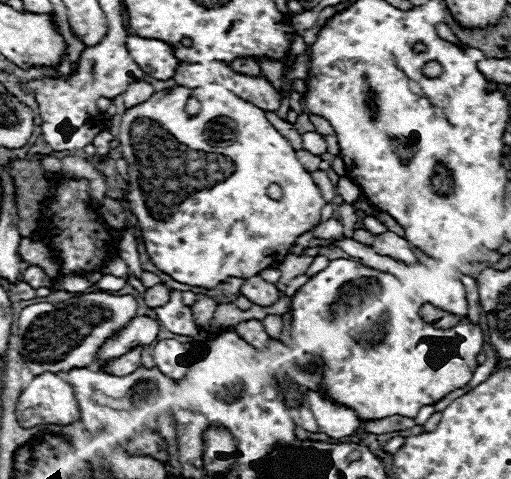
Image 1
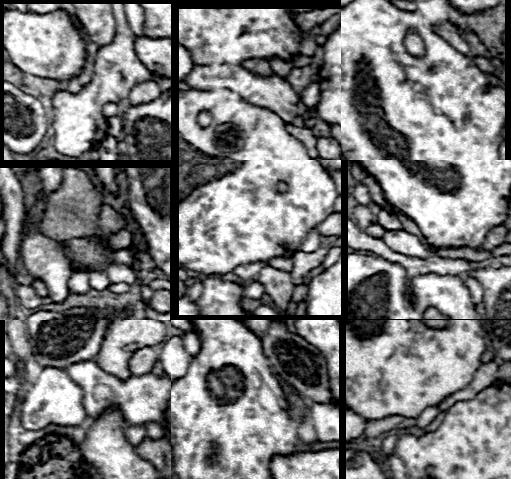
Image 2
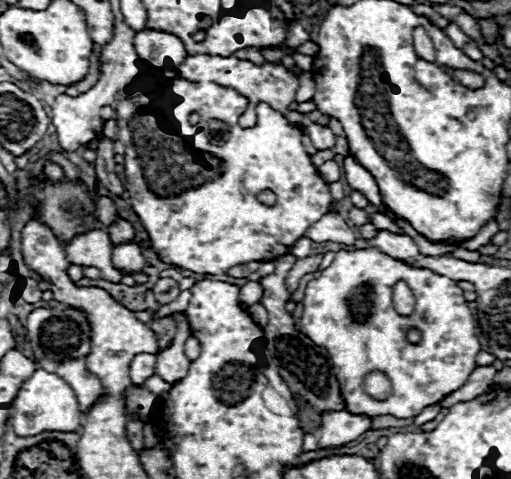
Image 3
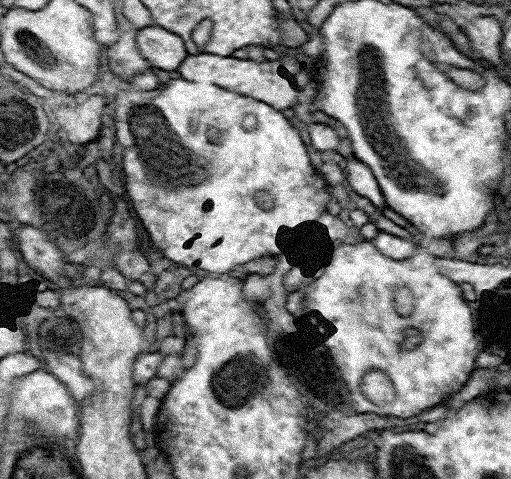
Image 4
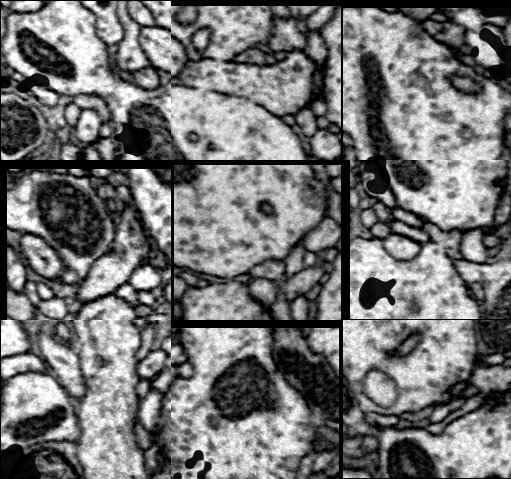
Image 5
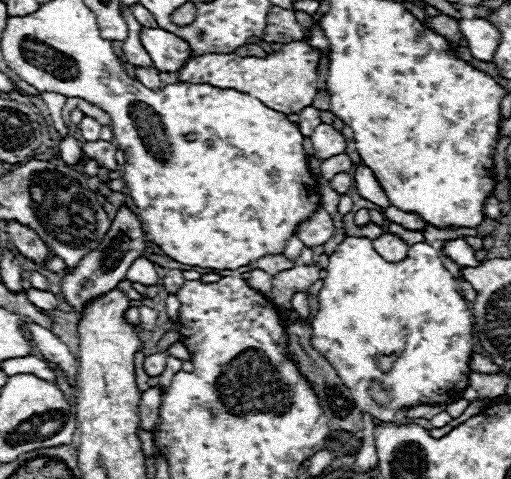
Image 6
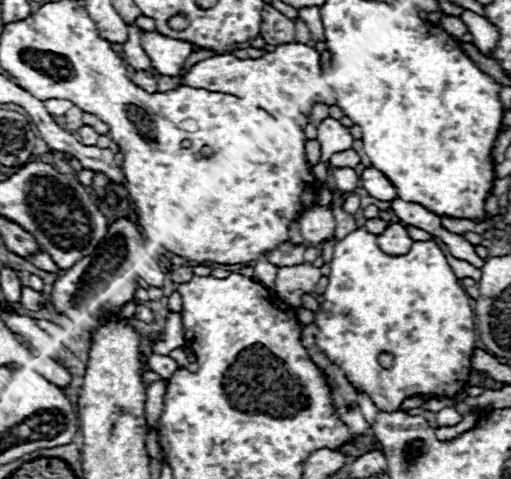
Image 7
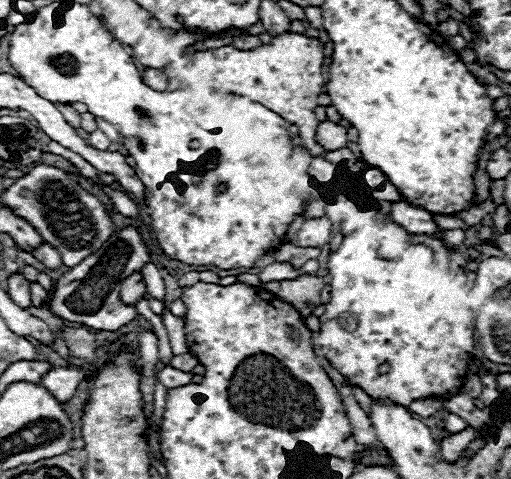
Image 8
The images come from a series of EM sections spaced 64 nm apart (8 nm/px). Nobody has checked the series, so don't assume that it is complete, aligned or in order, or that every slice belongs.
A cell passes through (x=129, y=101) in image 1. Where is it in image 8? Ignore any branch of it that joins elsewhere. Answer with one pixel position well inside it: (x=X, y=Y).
(x=156, y=78)

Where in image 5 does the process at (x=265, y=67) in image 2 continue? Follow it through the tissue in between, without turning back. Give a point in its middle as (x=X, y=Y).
(x=252, y=56)

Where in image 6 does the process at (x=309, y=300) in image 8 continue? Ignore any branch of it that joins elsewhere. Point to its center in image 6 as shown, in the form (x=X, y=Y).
(x=286, y=284)

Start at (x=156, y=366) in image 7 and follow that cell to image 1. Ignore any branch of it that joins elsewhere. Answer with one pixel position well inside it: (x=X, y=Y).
(x=129, y=364)

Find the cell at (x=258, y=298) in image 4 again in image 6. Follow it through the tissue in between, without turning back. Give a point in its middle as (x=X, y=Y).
(x=260, y=281)

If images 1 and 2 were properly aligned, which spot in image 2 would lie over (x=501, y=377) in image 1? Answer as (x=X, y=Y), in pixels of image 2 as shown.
(x=501, y=380)

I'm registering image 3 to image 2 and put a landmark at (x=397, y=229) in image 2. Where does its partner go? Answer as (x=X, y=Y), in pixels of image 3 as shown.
(x=390, y=229)

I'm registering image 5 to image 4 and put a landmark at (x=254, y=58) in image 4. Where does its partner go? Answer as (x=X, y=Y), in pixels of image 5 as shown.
(x=254, y=63)

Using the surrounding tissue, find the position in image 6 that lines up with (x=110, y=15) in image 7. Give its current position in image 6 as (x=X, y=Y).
(x=113, y=11)

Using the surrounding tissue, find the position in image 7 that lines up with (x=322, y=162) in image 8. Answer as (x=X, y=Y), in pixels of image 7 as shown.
(x=330, y=161)

